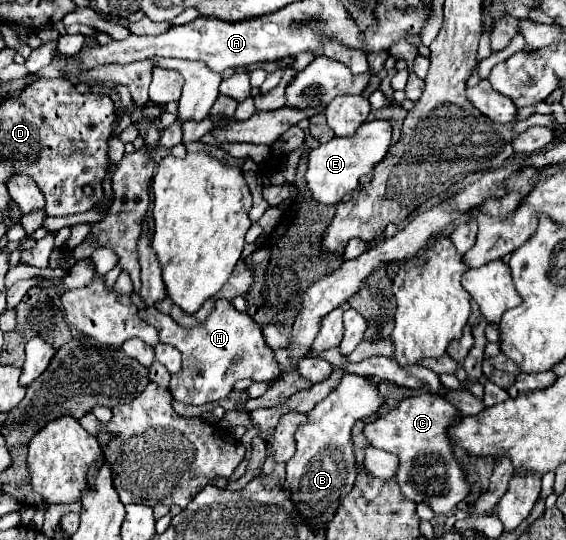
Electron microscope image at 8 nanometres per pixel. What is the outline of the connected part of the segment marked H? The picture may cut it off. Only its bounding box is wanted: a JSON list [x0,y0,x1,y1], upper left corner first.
[139,299,281,405]

